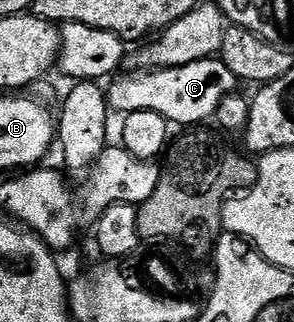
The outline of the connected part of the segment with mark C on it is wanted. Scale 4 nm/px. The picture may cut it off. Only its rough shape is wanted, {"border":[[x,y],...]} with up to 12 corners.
{"border":[[218,57],[116,77],[108,107],[195,128],[241,83]]}

